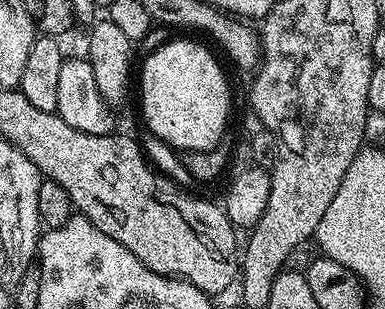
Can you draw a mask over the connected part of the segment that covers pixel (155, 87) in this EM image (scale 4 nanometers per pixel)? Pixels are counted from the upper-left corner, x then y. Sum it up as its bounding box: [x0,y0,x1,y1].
[142,40,230,153]

